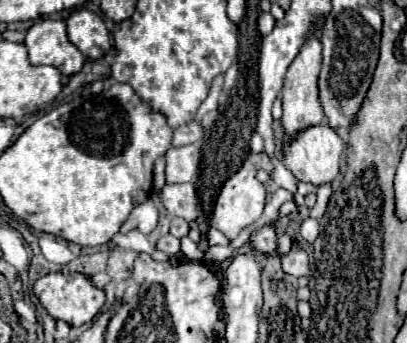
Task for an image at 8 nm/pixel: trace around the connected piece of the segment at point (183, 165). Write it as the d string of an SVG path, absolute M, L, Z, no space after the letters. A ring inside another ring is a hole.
M195 144L179 146L179 148L169 148L165 154L167 168L165 168L165 184L181 184L189 182L201 162L201 150Z

